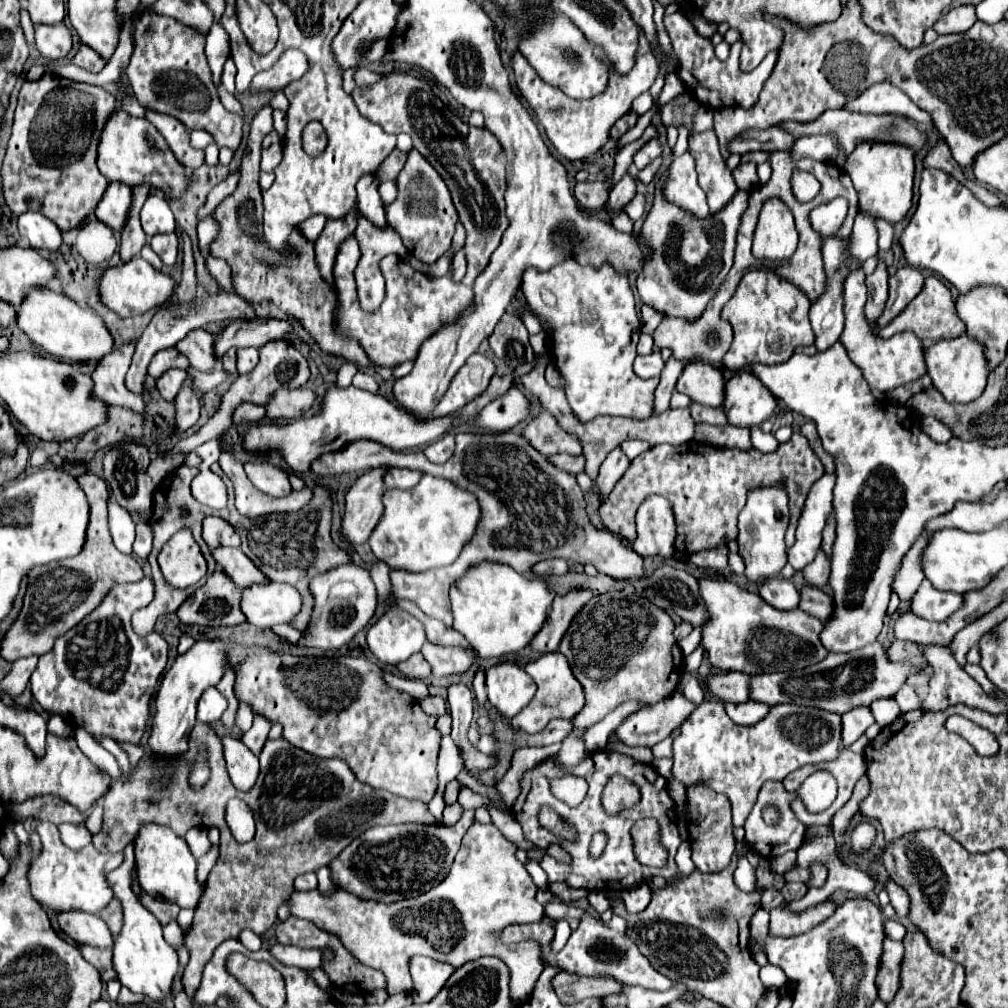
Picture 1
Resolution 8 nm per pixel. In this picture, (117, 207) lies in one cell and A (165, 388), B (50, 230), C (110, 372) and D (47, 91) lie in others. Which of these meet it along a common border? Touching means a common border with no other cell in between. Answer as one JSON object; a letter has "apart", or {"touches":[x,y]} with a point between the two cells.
{"A":"apart","B":"apart","C":"apart","D":{"touches":[101,196]}}

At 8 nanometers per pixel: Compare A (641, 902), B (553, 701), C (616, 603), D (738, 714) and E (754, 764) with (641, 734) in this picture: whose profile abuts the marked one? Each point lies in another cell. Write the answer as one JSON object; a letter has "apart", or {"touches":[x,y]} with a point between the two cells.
{"A":"apart","B":"apart","C":{"touches":[660,700]},"D":"apart","E":{"touches":[685,718]}}

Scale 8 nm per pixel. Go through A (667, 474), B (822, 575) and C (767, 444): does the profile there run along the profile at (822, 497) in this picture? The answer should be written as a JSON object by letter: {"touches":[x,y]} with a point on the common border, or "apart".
{"A":{"touches":[803,508]},"B":{"touches":[811,562]},"C":"apart"}

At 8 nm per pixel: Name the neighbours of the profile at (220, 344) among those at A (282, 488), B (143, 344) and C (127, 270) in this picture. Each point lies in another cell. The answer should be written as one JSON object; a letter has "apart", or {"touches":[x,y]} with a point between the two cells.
{"A":"apart","B":{"touches":[244,319]},"C":"apart"}

